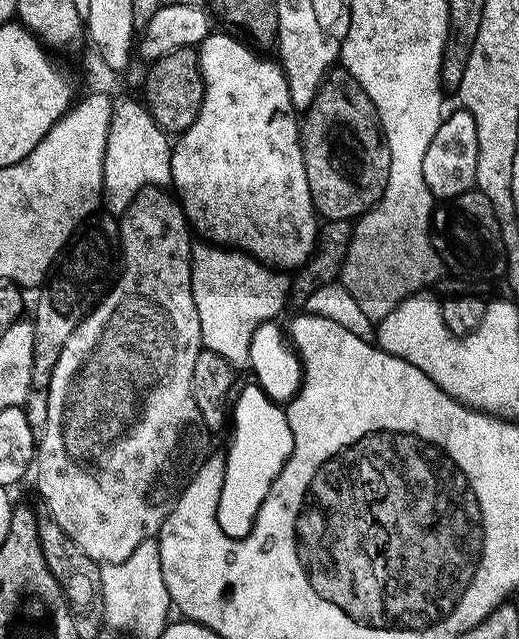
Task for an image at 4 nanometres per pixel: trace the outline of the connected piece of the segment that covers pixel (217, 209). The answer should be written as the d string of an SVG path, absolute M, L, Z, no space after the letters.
M210 32L199 47L201 59L201 75L205 91L203 92L203 104L199 108L199 116L193 123L179 135L172 143L173 155L171 156L171 186L175 191L175 197L181 204L181 211L185 214L185 221L189 223L194 231L202 234L204 241L216 244L222 248L240 250L262 262L264 266L276 268L281 272L293 272L304 266L312 256L316 248L319 218L313 208L311 200L311 188L307 188L307 172L303 164L303 152L301 151L301 132L299 129L299 114L291 104L291 92L287 88L285 74L281 71L276 61L268 62L260 58L256 49L250 48L240 37L229 32L217 34Z

